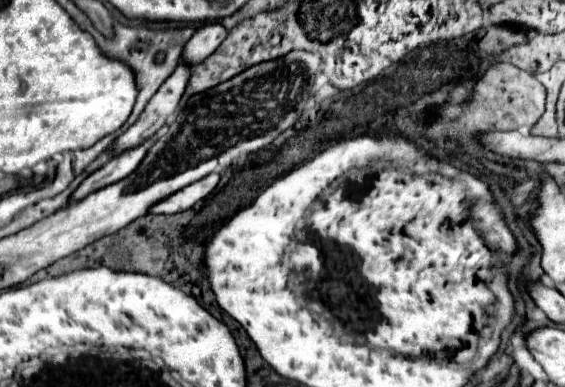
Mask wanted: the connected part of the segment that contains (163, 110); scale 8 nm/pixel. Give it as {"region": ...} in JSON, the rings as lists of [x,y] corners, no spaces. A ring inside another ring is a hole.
{"region":[[[176,67],[176,71],[158,89],[158,93],[154,95],[154,99],[146,105],[146,109],[142,111],[142,115],[138,117],[138,121],[108,147],[110,153],[120,155],[120,153],[124,153],[128,149],[138,147],[144,141],[148,141],[150,137],[154,137],[166,125],[168,117],[176,111],[178,101],[180,101],[182,93],[184,93],[184,89],[188,85],[190,71],[192,69]]]}

